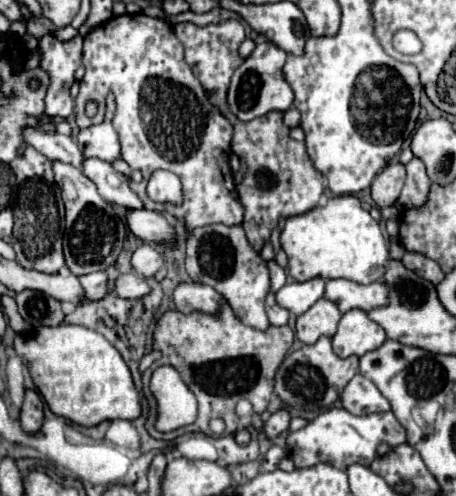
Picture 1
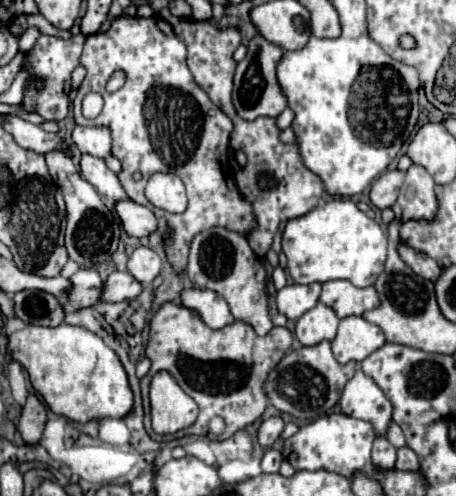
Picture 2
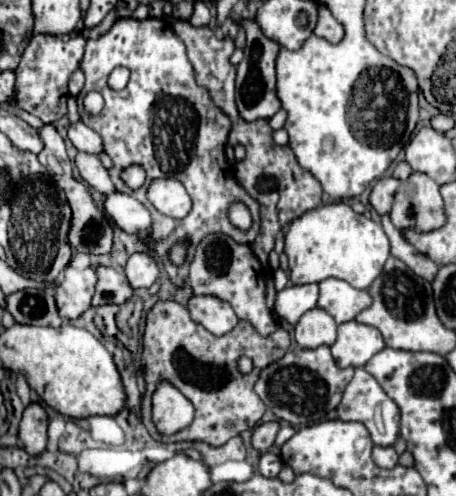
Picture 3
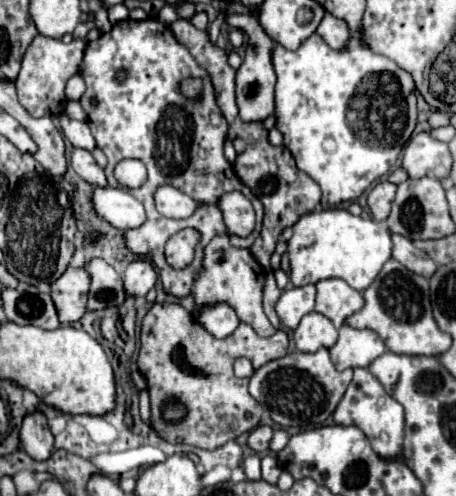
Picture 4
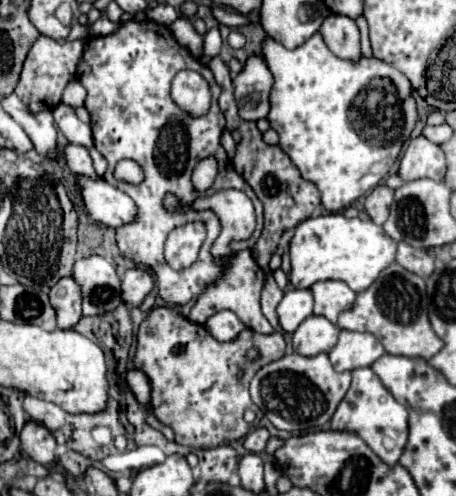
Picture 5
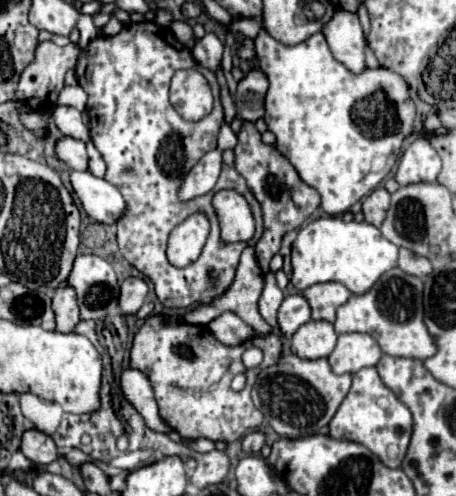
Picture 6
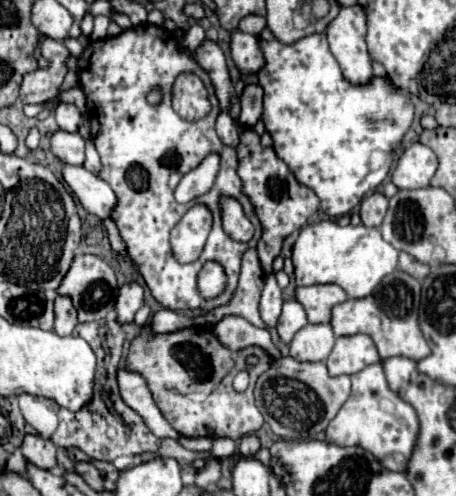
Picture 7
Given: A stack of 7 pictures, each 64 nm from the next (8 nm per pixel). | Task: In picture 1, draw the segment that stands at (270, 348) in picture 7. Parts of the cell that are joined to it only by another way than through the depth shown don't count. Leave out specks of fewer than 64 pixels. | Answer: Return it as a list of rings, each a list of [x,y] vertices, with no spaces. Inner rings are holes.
[[[182,282],[174,290],[174,304],[176,310],[182,314],[190,314],[190,312],[214,314],[220,306],[220,294],[208,284]]]

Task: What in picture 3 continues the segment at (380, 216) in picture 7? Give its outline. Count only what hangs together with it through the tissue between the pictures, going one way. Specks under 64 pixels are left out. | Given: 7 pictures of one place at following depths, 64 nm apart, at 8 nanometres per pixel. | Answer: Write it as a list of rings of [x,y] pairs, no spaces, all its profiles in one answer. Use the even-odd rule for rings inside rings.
[[[384,176],[380,178],[374,186],[372,186],[372,192],[370,192],[370,204],[374,206],[374,210],[378,214],[388,214],[390,208],[392,208],[392,202],[394,202],[394,194],[400,186],[400,180],[394,178],[394,176]]]

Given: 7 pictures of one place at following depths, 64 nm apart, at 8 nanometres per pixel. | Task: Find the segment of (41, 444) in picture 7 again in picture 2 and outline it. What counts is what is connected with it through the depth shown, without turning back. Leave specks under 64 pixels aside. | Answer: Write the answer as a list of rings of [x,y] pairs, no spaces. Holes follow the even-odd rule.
[[[28,394],[28,400],[22,408],[22,416],[18,422],[18,430],[24,438],[26,444],[38,444],[42,430],[46,424],[46,408],[44,404],[38,400],[36,394]]]

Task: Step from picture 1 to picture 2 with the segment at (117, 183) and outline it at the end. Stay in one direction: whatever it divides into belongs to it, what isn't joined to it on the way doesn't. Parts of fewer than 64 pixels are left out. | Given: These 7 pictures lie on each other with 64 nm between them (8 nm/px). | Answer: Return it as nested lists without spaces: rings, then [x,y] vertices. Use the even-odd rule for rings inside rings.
[[[84,154],[80,160],[80,172],[108,200],[114,200],[114,202],[128,200],[128,194],[124,192],[124,186],[120,184],[118,176],[106,166],[106,162],[102,158],[94,158],[94,156]]]

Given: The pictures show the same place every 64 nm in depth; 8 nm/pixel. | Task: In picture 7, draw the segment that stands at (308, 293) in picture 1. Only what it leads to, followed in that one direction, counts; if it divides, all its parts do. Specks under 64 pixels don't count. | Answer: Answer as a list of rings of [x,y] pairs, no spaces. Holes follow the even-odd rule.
[[[286,300],[284,308],[282,308],[282,314],[278,318],[278,326],[276,326],[282,342],[290,344],[290,340],[294,338],[294,334],[300,328],[304,328],[306,324],[308,324],[308,318],[306,318],[304,306],[298,300]]]

